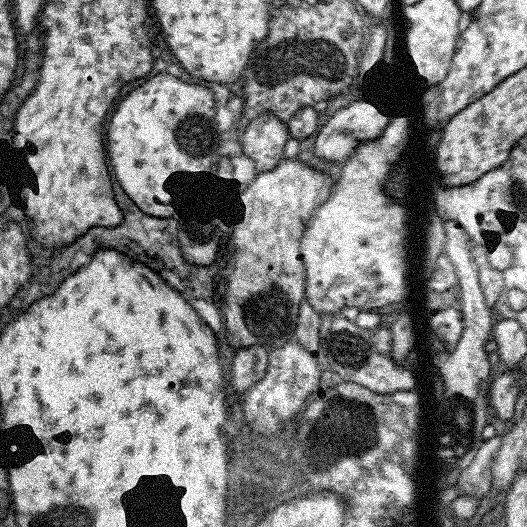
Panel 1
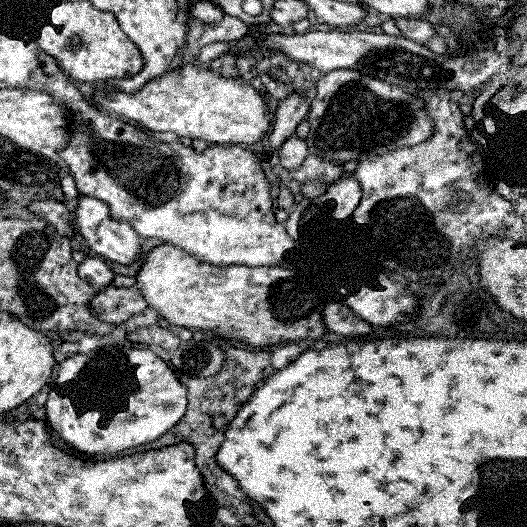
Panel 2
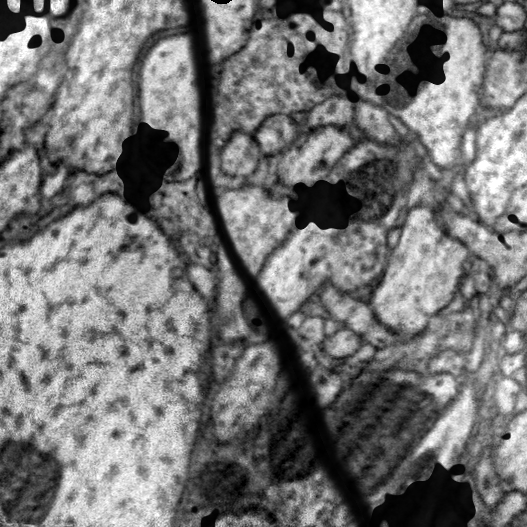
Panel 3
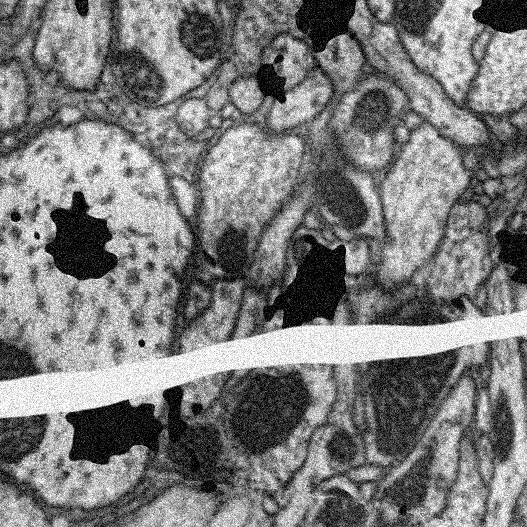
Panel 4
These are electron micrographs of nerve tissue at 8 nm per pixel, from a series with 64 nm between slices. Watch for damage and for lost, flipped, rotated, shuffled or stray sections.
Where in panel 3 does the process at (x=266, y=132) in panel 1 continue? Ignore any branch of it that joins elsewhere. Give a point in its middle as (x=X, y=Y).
(x=240, y=158)

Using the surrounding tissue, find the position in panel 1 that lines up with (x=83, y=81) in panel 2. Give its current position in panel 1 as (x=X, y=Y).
(x=438, y=130)

